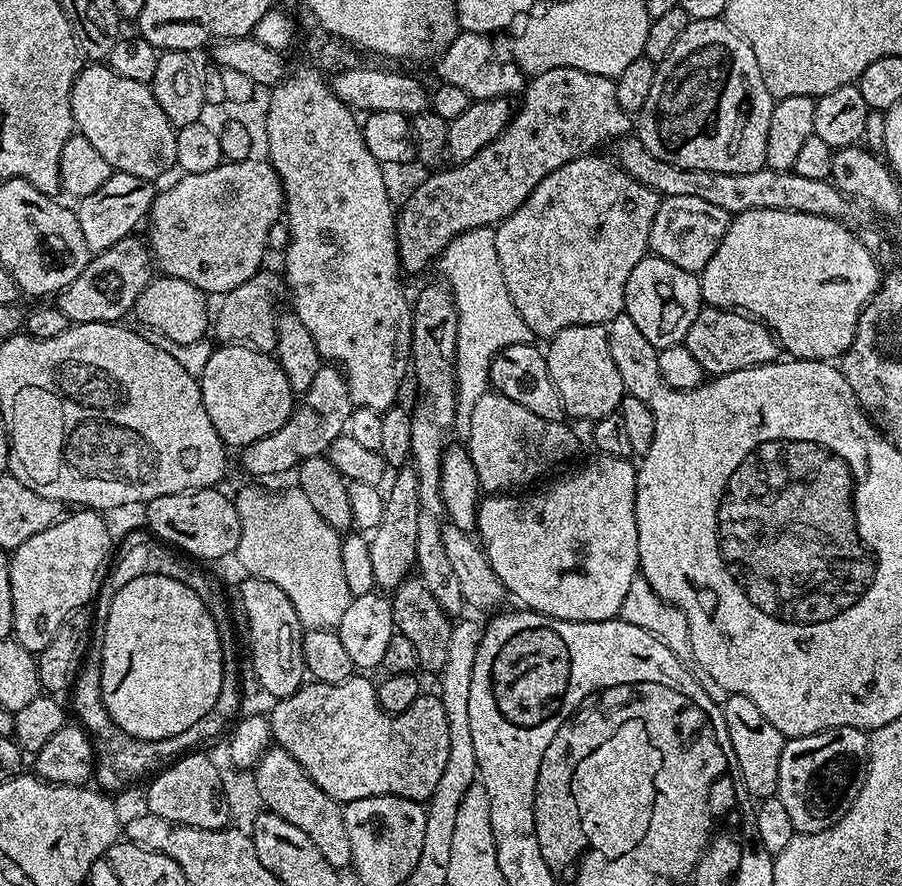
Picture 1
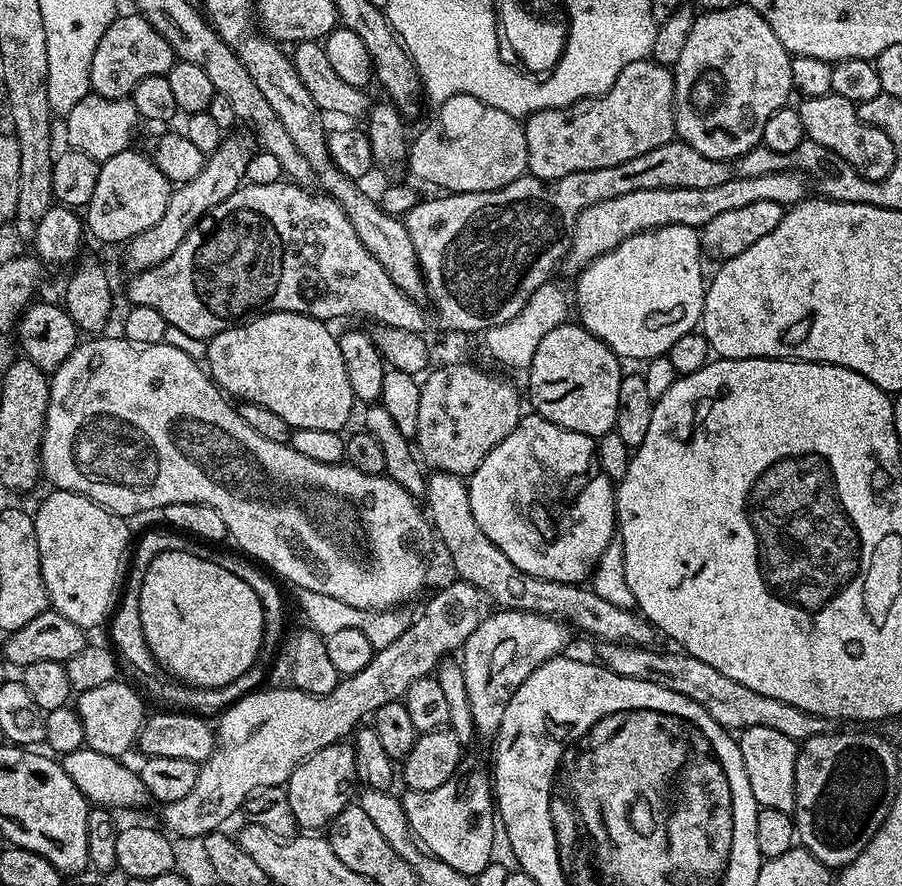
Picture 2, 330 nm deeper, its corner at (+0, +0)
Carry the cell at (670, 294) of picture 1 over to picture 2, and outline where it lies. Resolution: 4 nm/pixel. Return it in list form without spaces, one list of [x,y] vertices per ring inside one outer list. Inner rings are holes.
[[[671,224],[670,226],[662,226],[661,228],[652,228],[649,232],[639,232],[630,238],[626,238],[614,250],[610,250],[606,254],[602,254],[596,260],[593,260],[587,268],[583,269],[575,277],[576,280],[576,300],[574,296],[574,312],[578,315],[579,323],[583,324],[586,330],[590,330],[590,334],[594,334],[602,342],[606,342],[606,346],[617,356],[628,360],[640,360],[639,362],[647,362],[655,358],[655,356],[663,356],[670,350],[670,346],[674,346],[674,342],[678,342],[678,338],[682,338],[687,332],[693,331],[701,323],[704,315],[704,289],[706,287],[706,272],[704,276],[704,268],[700,265],[702,261],[702,249],[700,246],[700,233],[690,226],[678,226]]]

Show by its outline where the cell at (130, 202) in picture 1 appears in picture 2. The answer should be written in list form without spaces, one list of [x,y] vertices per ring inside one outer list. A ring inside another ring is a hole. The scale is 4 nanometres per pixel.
[[[134,150],[115,154],[107,163],[101,163],[94,198],[90,198],[86,209],[86,228],[91,239],[93,236],[104,244],[123,245],[150,230],[166,213],[166,202],[170,202],[173,191],[172,181],[158,170],[151,155],[144,153],[143,156]]]

